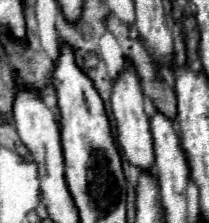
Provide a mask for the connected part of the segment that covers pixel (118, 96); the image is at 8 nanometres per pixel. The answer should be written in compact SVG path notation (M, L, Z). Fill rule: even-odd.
M126 62L124 72L120 74L120 78L116 80L116 84L112 88L112 116L114 116L114 122L116 122L116 140L118 140L118 146L122 148L124 158L132 166L136 166L140 172L150 172L152 164L154 164L150 122L148 122L148 116L144 112L142 88L140 88L138 76L136 76L134 68L130 66L130 62Z

